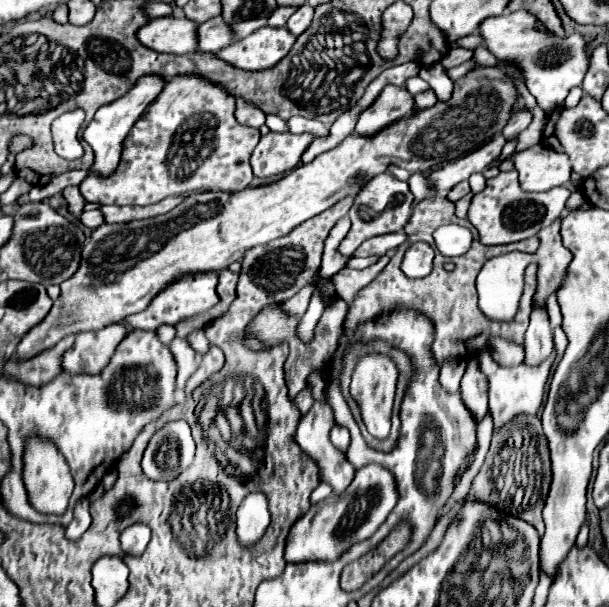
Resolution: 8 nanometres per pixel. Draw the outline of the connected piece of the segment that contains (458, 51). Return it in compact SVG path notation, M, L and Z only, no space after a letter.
M452 48L452 50L448 52L448 56L442 58L442 66L444 66L444 68L452 68L452 66L456 66L456 64L462 64L464 60L470 60L472 56L474 56L472 50L466 50L466 48Z

